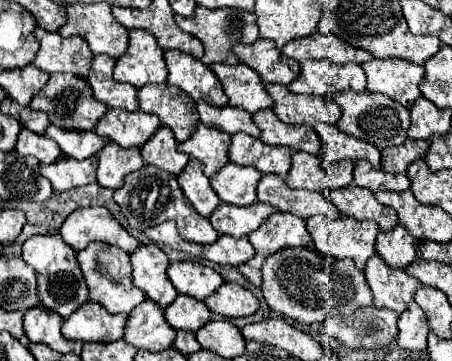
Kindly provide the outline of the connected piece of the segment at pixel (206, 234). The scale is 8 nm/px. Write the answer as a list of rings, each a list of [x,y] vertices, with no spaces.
[[[143,166],[141,170],[127,174],[123,188],[115,190],[115,202],[119,204],[129,226],[135,230],[145,230],[149,226],[155,226],[155,224],[161,224],[167,220],[175,220],[177,232],[183,240],[197,242],[197,244],[213,244],[219,238],[219,234],[209,224],[209,218],[203,218],[201,214],[197,214],[197,210],[191,206],[191,202],[187,202],[181,186],[177,182],[177,176],[171,176],[155,166]]]

